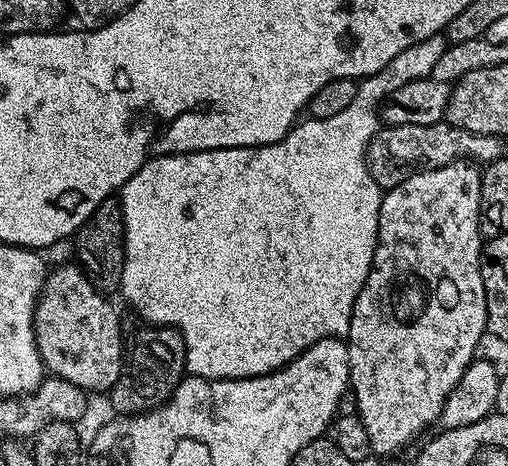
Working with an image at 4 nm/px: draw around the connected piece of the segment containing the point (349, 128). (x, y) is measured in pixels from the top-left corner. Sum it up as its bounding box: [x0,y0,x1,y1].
[118,33,445,379]

